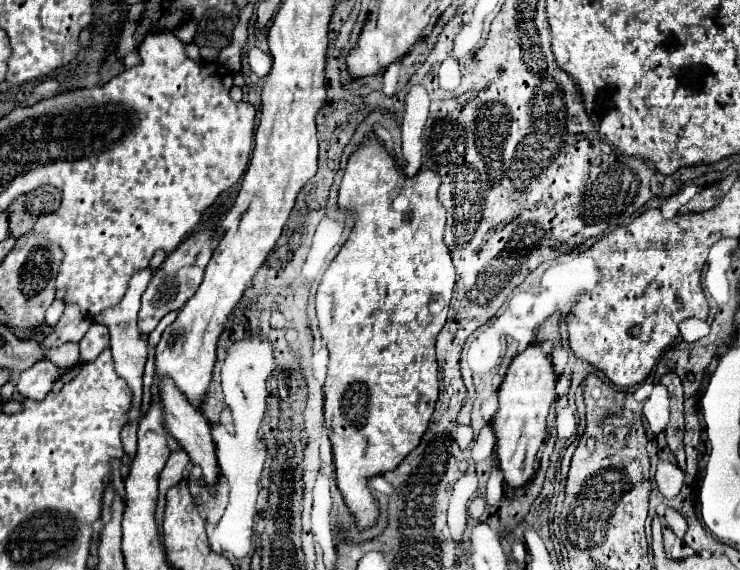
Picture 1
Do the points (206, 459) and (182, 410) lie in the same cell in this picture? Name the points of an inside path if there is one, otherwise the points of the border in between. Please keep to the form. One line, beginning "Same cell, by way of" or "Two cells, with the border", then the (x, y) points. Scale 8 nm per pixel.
Same cell, by way of (192, 436)

